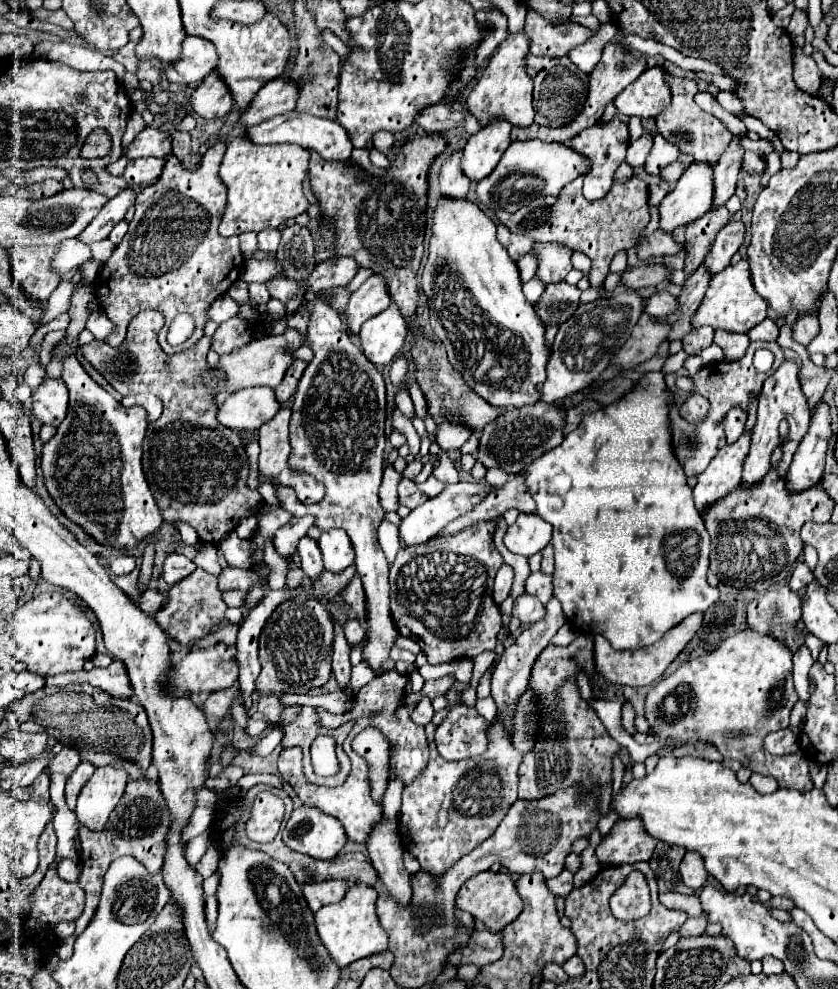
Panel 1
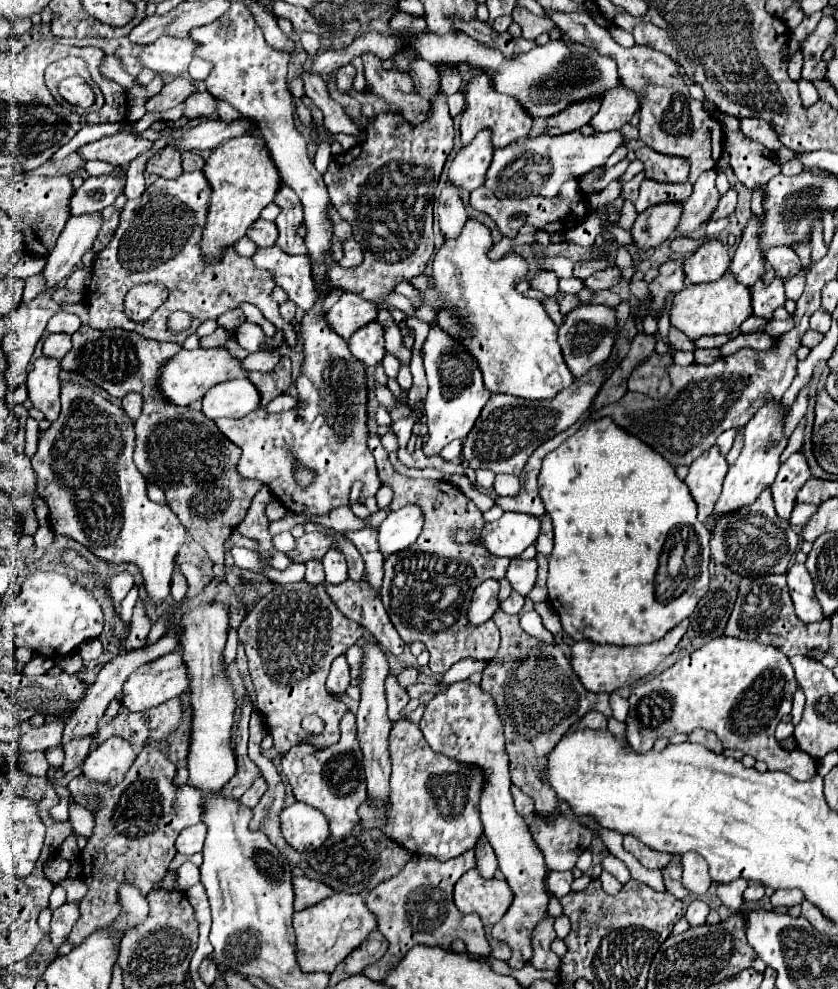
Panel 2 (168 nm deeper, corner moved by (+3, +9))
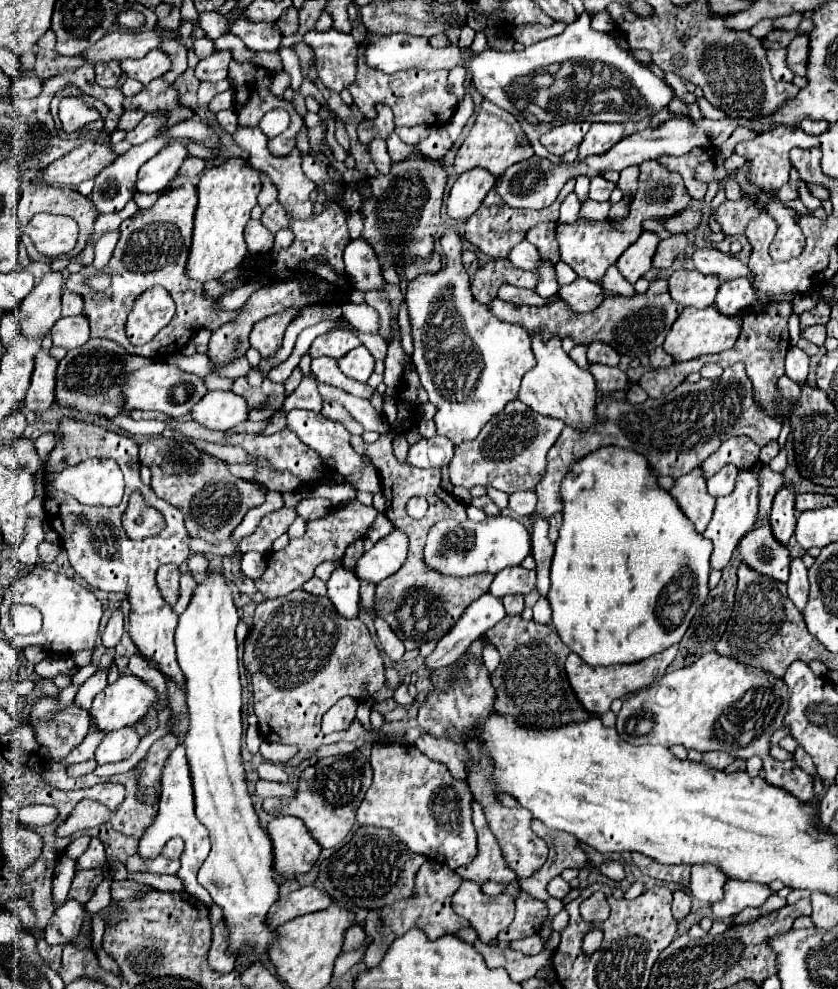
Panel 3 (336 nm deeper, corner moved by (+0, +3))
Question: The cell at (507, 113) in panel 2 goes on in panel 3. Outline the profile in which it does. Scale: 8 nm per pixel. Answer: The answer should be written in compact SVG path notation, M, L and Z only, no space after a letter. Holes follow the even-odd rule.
M483 100L475 114L475 122L473 122L467 138L463 140L463 144L457 150L455 172L461 174L465 170L481 166L481 168L489 170L493 176L501 176L505 172L505 168L509 168L515 162L525 160L525 158L531 158L531 156L533 156L533 146L527 140L525 132L521 130L519 122L509 112L501 110L499 106L491 104L489 100Z

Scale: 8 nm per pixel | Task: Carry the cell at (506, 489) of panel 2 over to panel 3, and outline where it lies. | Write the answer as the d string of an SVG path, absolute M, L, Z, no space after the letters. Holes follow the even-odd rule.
M533 490L527 492L513 492L509 496L509 508L521 516L527 516L533 512L533 506L537 502L537 496L533 494Z

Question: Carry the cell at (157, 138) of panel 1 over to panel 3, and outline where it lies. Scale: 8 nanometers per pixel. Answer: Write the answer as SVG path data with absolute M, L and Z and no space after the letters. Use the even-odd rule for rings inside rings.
M87 142L79 146L77 150L71 150L63 158L55 160L47 166L43 172L43 178L47 184L81 184L83 180L95 178L105 166L113 164L117 154L111 150L111 144L97 144Z

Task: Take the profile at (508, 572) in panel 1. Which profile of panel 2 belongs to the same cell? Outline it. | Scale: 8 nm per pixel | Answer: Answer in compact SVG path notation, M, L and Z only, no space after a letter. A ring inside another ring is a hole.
M486 580L482 582L470 600L470 608L466 612L468 624L478 626L492 618L492 614L498 610L498 580Z

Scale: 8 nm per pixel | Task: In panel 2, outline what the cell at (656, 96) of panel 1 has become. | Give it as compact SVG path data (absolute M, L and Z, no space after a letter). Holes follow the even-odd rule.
M616 88L610 92L598 110L598 114L590 120L594 132L610 132L620 130L624 124L630 122L634 112L640 108L638 98L628 88Z

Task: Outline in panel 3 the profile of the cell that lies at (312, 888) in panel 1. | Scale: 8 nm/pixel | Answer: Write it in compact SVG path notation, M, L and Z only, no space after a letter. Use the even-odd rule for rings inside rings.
M303 886L295 892L289 892L287 896L281 896L279 902L275 902L273 910L269 912L269 924L281 926L283 922L289 922L297 916L305 916L311 912L325 910L333 900L329 894L321 892L315 886Z

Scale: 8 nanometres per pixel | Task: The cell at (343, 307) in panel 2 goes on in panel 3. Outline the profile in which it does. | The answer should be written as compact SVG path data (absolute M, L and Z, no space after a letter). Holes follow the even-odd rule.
M339 326L317 336L309 348L309 356L311 358L315 356L341 358L357 346L361 346L361 340L357 338L357 330L353 326Z

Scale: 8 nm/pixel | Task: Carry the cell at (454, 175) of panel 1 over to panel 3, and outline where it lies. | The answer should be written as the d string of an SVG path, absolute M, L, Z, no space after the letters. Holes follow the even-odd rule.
M445 230L439 244L447 258L445 268L437 274L417 276L409 282L405 298L413 326L413 366L429 394L429 402L437 408L433 418L437 434L447 436L457 446L477 438L489 418L517 398L521 378L533 368L535 356L527 330L519 324L499 322L485 304L473 298L469 276L461 262L459 232Z

